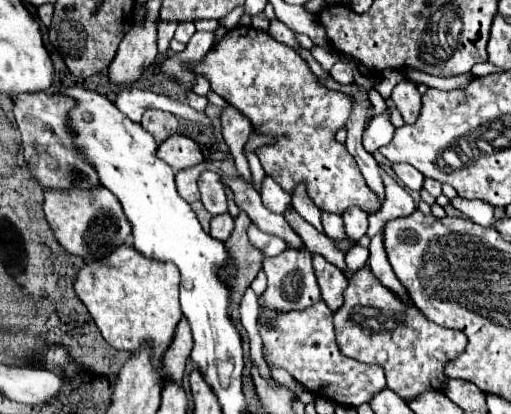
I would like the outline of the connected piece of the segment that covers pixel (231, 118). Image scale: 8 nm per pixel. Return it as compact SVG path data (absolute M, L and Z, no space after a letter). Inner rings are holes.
M228 106L222 110L222 134L224 134L224 142L236 162L238 174L244 176L246 182L252 184L252 174L248 168L248 160L244 156L244 144L248 142L248 136L252 134L252 126L250 120L244 118L244 114L240 114L236 108Z

